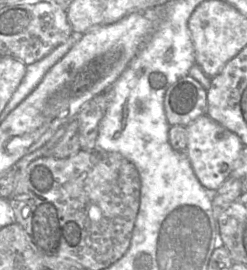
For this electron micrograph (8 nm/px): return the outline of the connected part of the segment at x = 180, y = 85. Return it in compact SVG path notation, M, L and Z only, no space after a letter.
M184 76L173 83L164 96L164 110L170 126L187 126L198 117L207 115L207 90L194 78Z

